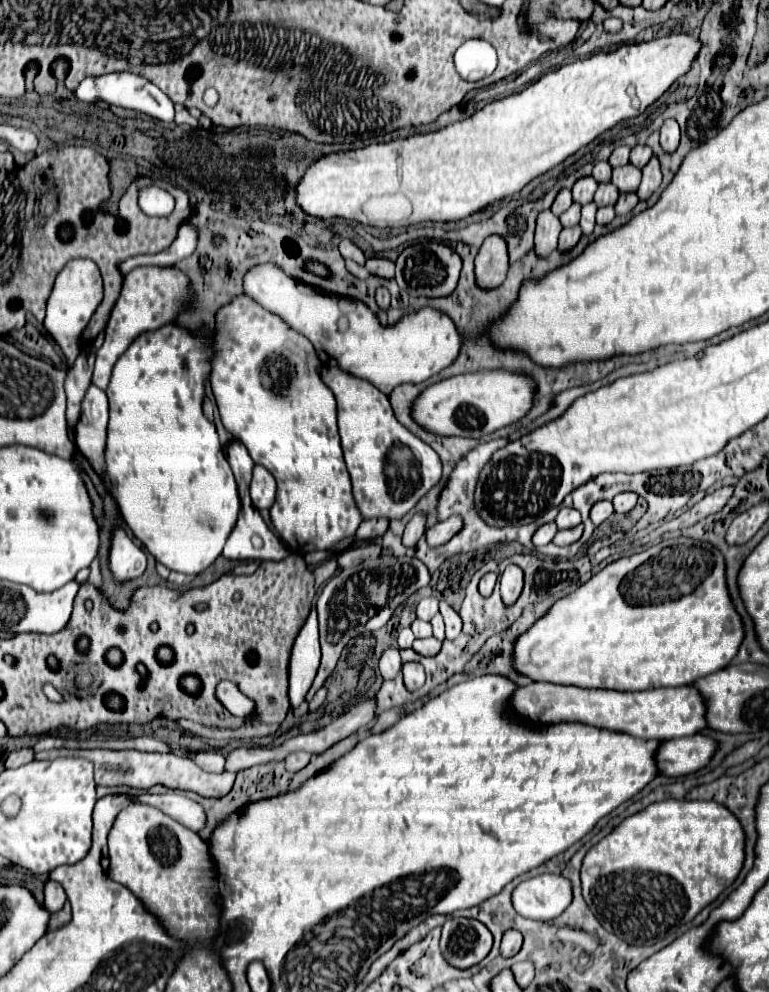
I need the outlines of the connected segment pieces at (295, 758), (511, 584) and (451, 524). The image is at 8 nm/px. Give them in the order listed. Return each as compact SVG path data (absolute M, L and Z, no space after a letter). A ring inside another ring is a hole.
M293 752L285 760L285 768L289 772L297 772L297 770L301 770L301 768L305 768L309 764L309 758L311 758L311 754L307 754L307 752Z
M507 566L505 572L501 574L501 598L505 604L517 602L519 594L523 588L523 572L517 566Z
M451 516L449 520L443 520L443 522L435 524L433 528L429 528L425 532L427 544L429 546L441 546L441 544L449 542L449 538L453 538L457 532L461 532L461 526L463 526L461 516Z

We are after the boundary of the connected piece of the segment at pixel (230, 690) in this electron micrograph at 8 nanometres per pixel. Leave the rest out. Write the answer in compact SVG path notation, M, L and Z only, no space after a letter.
M221 682L217 690L217 698L223 702L223 706L237 718L245 718L255 710L255 702L247 696L243 696L233 684Z

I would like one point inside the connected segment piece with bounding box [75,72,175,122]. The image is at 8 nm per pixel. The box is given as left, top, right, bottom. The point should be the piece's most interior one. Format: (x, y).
(125, 89)

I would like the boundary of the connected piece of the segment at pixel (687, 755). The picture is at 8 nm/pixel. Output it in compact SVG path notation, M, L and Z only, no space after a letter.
M695 734L687 738L673 738L659 746L657 766L663 776L687 776L703 770L717 752L719 742L711 736Z

